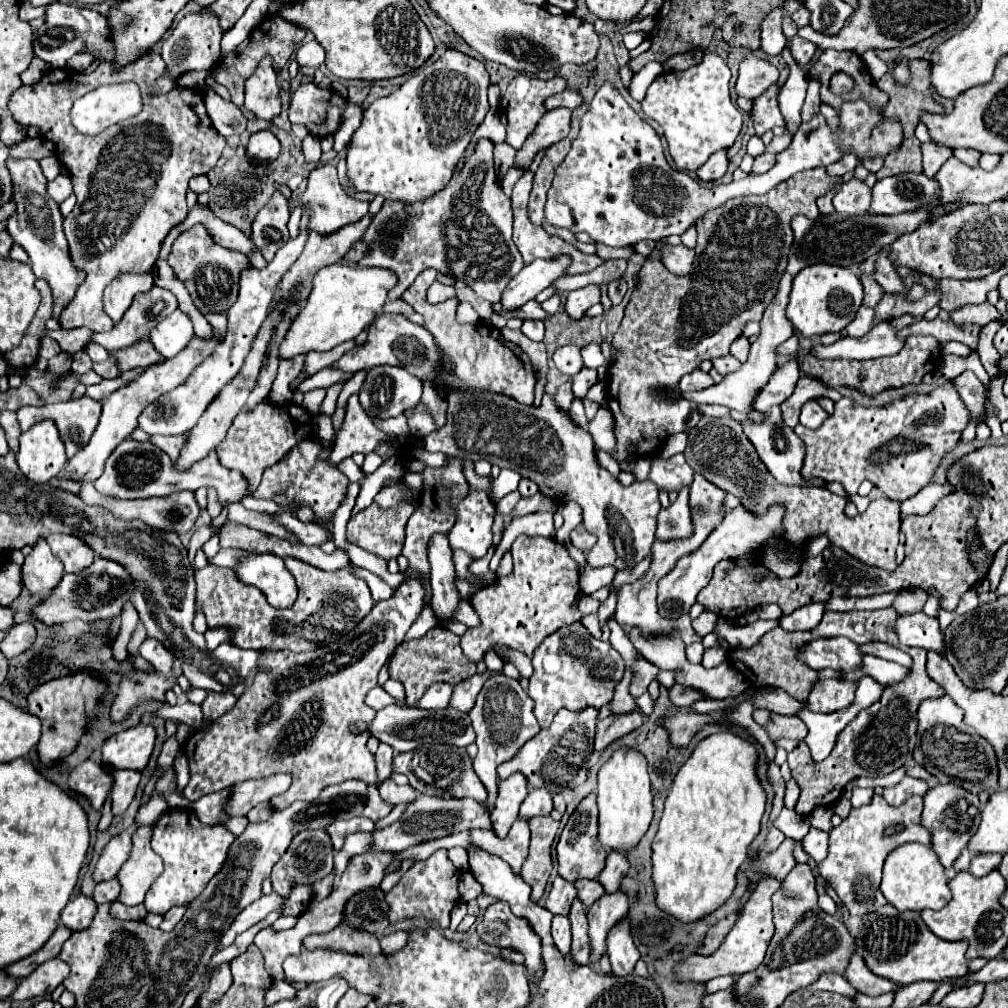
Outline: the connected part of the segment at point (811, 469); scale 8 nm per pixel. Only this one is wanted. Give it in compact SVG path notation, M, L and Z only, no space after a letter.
M954 380L938 386L928 394L908 394L900 400L882 406L862 406L852 398L842 398L834 406L834 414L818 428L810 430L798 424L794 432L806 444L806 460L802 468L802 476L808 480L812 476L824 478L826 482L840 482L848 494L856 494L858 486L864 480L874 482L888 498L906 500L916 496L924 486L934 480L934 472L940 466L942 458L952 452L960 440L962 430L968 426L970 412L962 402Z

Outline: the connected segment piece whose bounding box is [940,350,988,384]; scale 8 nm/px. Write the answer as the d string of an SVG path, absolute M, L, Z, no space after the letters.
M974 350L974 358L942 358L942 366L940 372L944 378L956 378L958 374L962 374L964 370L972 370L982 384L988 382L988 372L984 370L978 352Z

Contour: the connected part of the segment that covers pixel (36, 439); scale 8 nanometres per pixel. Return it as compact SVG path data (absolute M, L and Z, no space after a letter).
M40 420L30 430L22 432L16 462L28 480L36 484L50 482L64 470L66 460L64 442L52 420Z

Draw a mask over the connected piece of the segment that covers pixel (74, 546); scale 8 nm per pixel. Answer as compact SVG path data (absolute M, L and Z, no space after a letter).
M52 534L46 538L46 542L50 544L52 554L64 562L66 572L80 572L88 568L88 564L92 564L96 556L92 548L88 548L88 544L84 544L84 540L80 540L78 536Z

